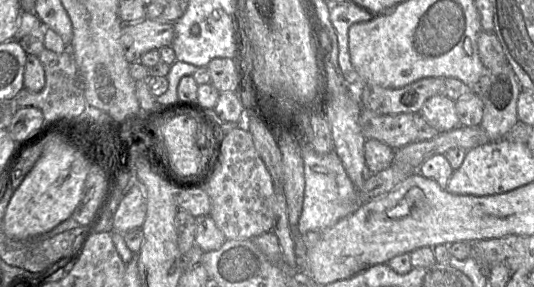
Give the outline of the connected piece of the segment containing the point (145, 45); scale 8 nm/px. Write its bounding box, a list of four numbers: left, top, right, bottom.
[122,19,174,64]

